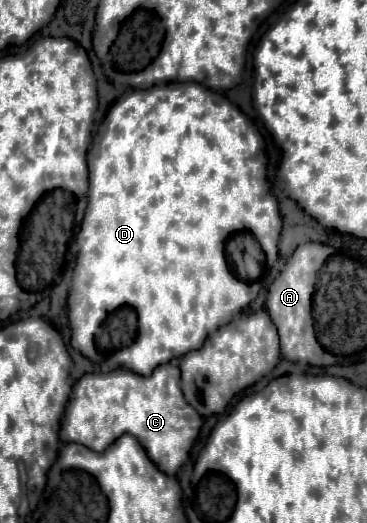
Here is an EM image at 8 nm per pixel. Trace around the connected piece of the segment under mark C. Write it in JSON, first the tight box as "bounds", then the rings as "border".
{"bounds":[59,362,201,476],"border":[[[169,362],[157,366],[149,376],[121,368],[107,374],[85,374],[73,386],[59,436],[63,442],[81,442],[89,450],[105,450],[121,434],[131,434],[161,472],[175,476],[187,460],[201,424],[201,416],[181,394],[179,368]]]}

